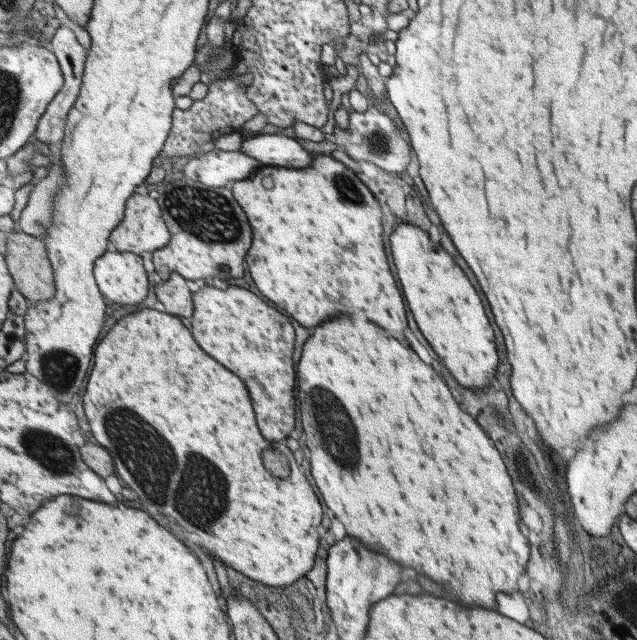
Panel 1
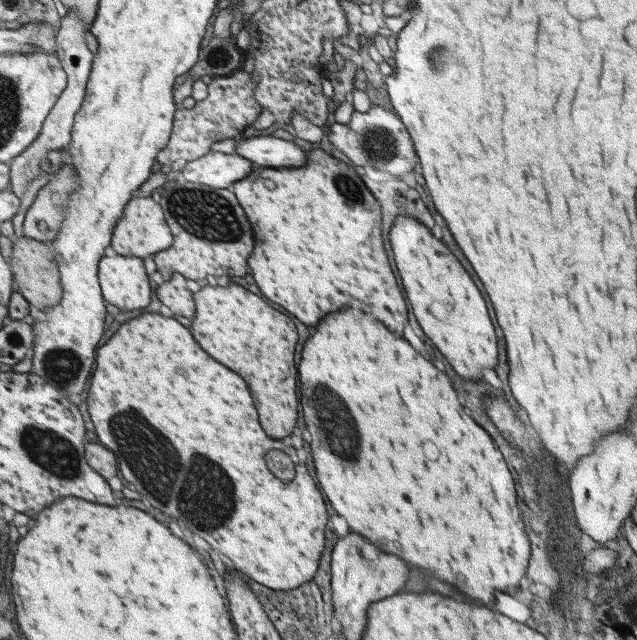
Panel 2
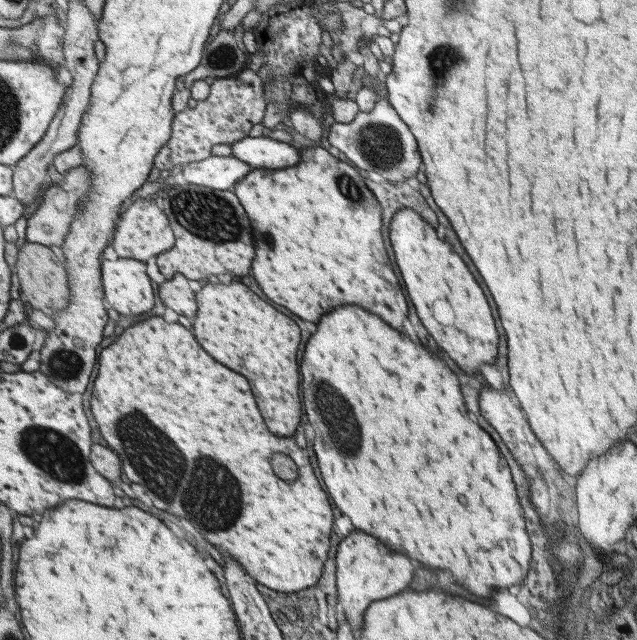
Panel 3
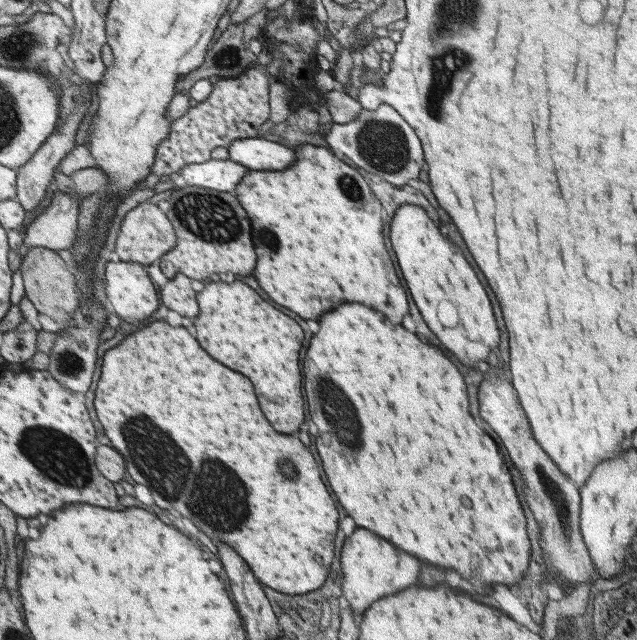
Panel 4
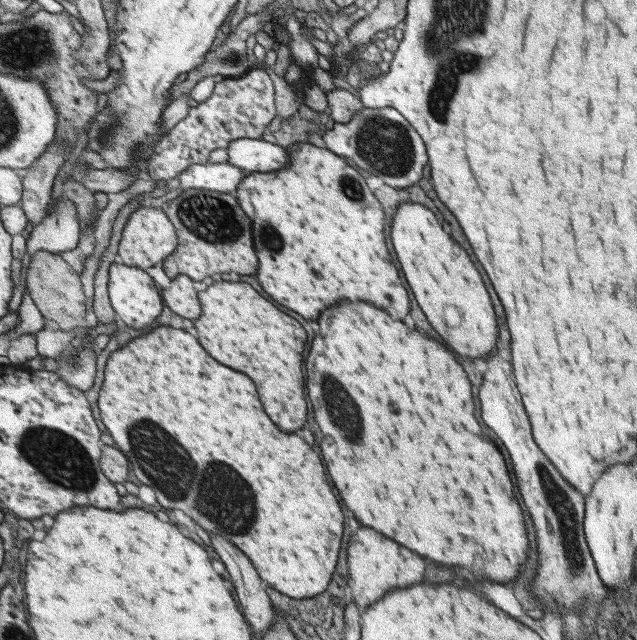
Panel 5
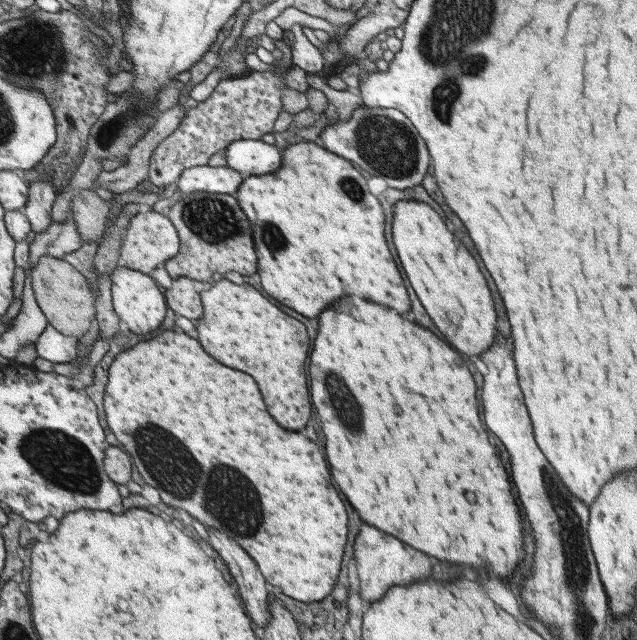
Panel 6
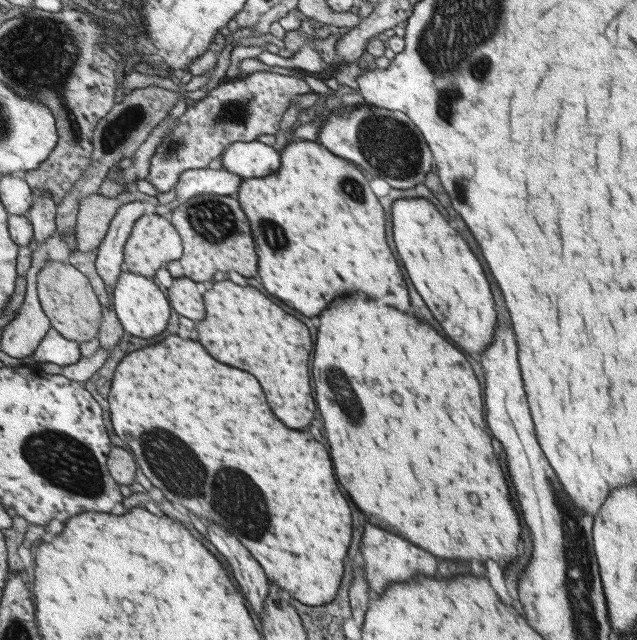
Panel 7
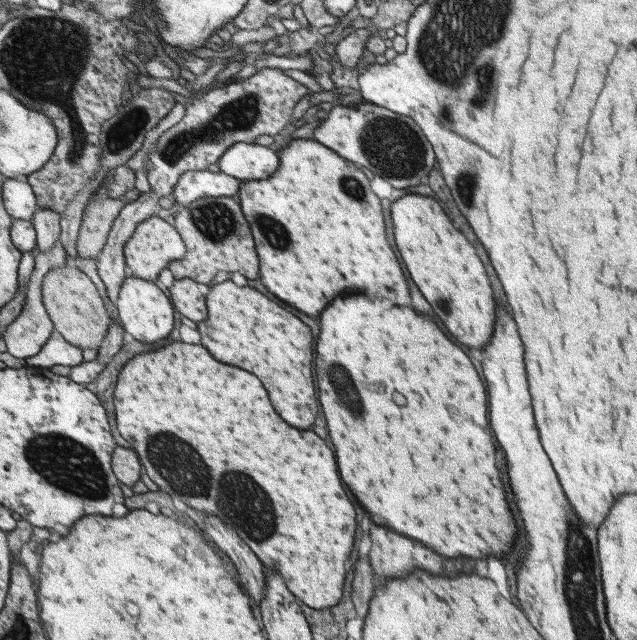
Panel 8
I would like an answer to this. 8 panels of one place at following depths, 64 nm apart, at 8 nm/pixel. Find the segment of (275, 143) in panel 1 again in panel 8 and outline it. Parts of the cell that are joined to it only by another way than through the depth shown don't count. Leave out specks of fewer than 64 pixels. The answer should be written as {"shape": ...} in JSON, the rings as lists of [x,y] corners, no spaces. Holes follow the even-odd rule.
{"shape":[[[237,143],[218,162],[220,171],[241,181],[265,180],[279,168],[279,156],[267,146]]]}

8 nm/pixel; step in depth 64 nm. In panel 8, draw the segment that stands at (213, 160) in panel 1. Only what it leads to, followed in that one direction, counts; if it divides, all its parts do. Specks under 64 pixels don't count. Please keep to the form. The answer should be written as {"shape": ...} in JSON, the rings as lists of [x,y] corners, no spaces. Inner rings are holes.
{"shape":[[[189,171],[179,179],[174,199],[181,207],[193,205],[205,196],[233,196],[242,188],[242,181],[225,172]]]}

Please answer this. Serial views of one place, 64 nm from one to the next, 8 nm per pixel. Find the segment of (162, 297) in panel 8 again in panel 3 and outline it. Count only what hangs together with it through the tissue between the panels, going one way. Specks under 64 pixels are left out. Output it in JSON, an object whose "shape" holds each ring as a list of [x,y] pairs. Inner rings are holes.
{"shape":[[[119,257],[115,261],[105,259],[102,261],[102,279],[107,305],[120,314],[125,316],[141,316],[141,314],[147,314],[155,306],[155,288],[153,288],[153,282],[151,282],[149,274],[147,274],[147,264],[145,262],[123,257]]]}

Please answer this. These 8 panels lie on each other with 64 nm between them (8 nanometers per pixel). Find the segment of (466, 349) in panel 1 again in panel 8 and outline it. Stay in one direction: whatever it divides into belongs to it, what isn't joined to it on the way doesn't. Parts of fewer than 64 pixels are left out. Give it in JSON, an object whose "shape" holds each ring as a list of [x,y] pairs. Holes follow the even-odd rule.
{"shape":[[[415,194],[401,196],[391,204],[391,220],[393,220],[395,244],[399,248],[399,254],[403,256],[403,264],[407,264],[407,272],[411,280],[415,282],[423,298],[431,304],[435,316],[443,322],[447,332],[451,332],[451,336],[455,336],[459,344],[465,344],[469,348],[479,348],[490,343],[490,336],[494,332],[493,322],[495,322],[495,314],[493,314],[495,308],[491,306],[495,304],[491,298],[491,288],[487,284],[487,274],[473,246],[465,240],[461,232],[457,232],[451,226],[451,220],[445,216],[441,206],[427,196],[415,196]]]}

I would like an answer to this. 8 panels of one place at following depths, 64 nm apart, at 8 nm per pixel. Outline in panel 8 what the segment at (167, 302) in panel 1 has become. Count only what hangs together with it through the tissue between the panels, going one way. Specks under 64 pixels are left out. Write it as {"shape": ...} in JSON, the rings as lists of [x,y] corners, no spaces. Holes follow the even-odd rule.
{"shape":[[[191,278],[174,279],[173,286],[169,288],[171,300],[175,303],[175,308],[179,309],[179,312],[194,321],[196,324],[201,320],[207,320],[209,318],[209,310],[207,310],[207,297],[205,292],[201,290],[201,283]]]}

